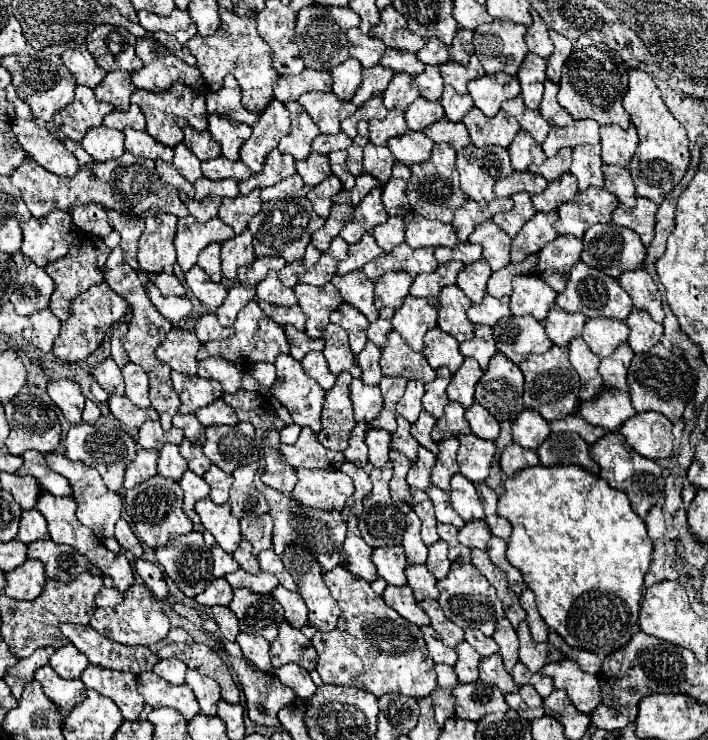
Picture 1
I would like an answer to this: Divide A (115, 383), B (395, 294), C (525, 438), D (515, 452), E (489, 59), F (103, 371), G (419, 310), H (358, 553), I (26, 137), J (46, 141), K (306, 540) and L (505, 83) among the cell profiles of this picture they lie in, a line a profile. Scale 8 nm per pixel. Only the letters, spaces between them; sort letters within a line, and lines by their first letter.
A F
B
C
D
E
G
H
I J
K
L

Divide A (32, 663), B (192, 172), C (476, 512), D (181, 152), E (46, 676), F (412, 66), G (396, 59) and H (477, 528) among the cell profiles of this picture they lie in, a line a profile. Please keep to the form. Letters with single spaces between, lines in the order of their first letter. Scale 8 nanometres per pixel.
A
B D
C
E
F G
H

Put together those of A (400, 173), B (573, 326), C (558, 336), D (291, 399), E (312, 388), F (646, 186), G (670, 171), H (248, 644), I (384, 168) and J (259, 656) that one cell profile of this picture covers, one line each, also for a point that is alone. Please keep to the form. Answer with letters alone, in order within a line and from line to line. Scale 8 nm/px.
A
B C
D E
F G
H J
I

